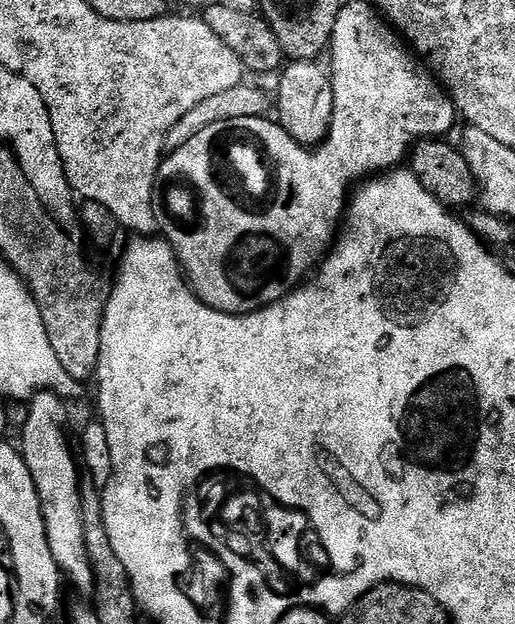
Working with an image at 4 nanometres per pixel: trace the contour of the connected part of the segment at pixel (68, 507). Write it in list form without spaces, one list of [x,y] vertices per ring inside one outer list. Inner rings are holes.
[[[37,391],[27,401],[28,417],[24,420],[24,429],[20,432],[18,451],[23,456],[26,466],[30,470],[30,478],[34,478],[34,486],[38,490],[42,518],[46,526],[46,538],[50,546],[50,554],[54,554],[54,562],[59,566],[63,579],[68,580],[80,592],[91,593],[96,587],[94,570],[90,558],[86,554],[86,534],[82,530],[82,510],[80,509],[80,486],[82,474],[78,469],[78,462],[72,458],[74,448],[68,445],[68,436],[64,433],[63,424],[68,420],[65,401],[52,391]]]

